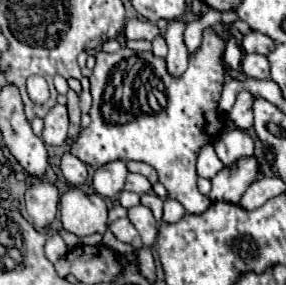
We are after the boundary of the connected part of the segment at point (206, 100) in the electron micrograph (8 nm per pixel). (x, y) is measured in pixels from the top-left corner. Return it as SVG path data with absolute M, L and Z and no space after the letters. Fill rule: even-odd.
M205 29L201 49L189 59L189 69L179 79L171 77L165 69L165 61L155 57L153 53L131 51L127 47L115 53L97 53L95 55L97 63L89 77L93 95L93 105L89 111L91 125L83 129L79 137L73 141L71 153L91 167L101 167L117 159L121 161L133 159L149 163L157 171L159 181L161 185L165 185L171 199L179 201L187 209L187 213L203 213L211 205L211 201L197 189L195 159L197 149L205 143L211 143L223 127L223 117L217 113L217 99L225 83L225 73L221 65L223 49L225 49L223 39L213 29Z

